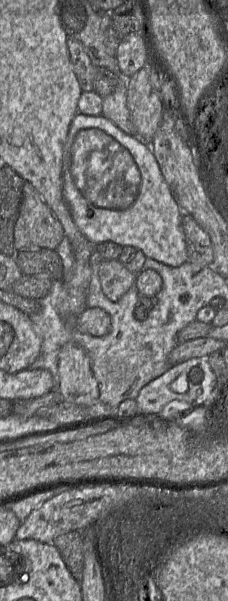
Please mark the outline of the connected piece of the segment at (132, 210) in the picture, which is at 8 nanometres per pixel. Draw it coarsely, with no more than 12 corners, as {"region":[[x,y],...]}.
{"region":[[77,113],[63,197],[97,245],[187,261],[150,145]]}

